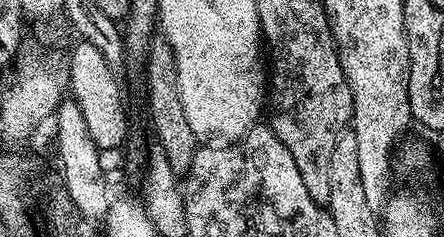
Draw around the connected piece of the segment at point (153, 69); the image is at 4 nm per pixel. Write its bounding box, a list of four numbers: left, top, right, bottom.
[142,35,198,175]

